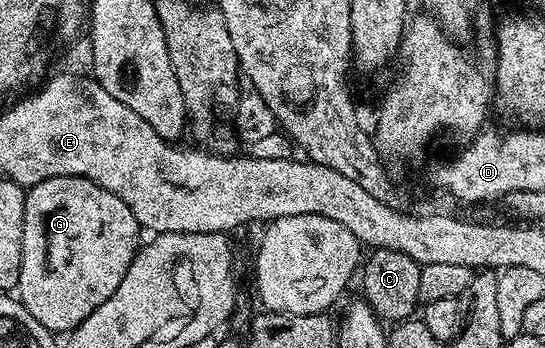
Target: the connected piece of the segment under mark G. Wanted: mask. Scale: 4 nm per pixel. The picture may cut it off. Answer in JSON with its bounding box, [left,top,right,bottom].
[16,176,140,332]

